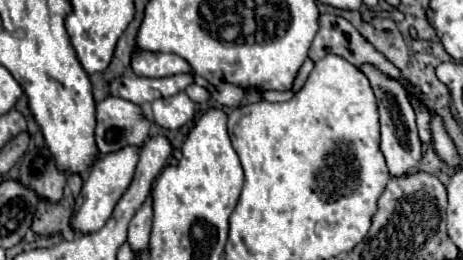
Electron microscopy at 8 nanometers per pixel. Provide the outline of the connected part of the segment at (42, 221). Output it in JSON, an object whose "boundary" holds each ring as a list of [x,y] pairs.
{"boundary":[[[69,174],[63,198],[59,202],[41,200],[41,204],[37,206],[35,218],[33,218],[33,226],[31,226],[33,232],[37,232],[41,236],[57,234],[57,232],[61,232],[63,238],[73,236],[69,220],[71,220],[71,214],[73,214],[73,204],[75,204],[77,190],[81,186],[83,186],[81,174]]]}

